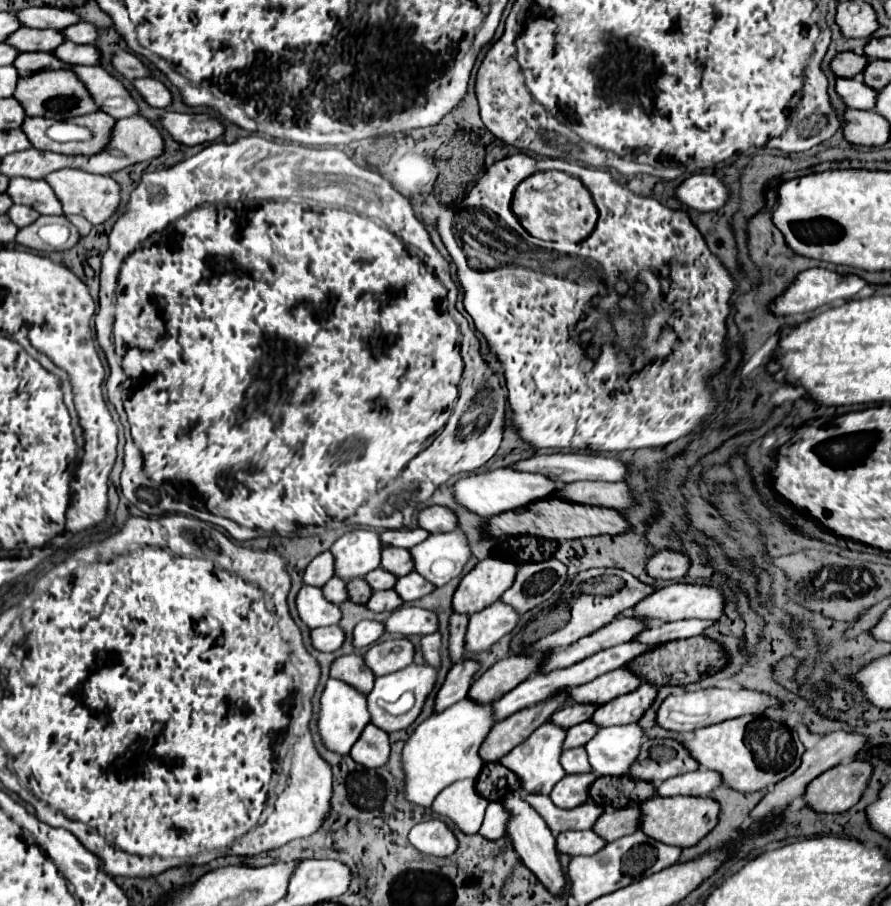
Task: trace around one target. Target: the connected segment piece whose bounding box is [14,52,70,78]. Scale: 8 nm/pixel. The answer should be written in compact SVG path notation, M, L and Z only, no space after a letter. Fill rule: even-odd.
M26 52L26 54L18 54L18 58L14 60L14 68L24 78L24 76L30 76L38 70L70 68L70 64L58 62L58 58L54 58L54 54L50 54L50 52Z

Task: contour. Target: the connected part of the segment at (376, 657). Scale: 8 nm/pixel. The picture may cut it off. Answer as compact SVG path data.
M392 638L386 642L376 642L362 658L374 676L384 676L410 666L412 654L412 642L408 642L406 638Z

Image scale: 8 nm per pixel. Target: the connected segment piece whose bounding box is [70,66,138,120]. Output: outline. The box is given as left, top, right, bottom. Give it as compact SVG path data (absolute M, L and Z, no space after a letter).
M72 66L70 70L86 86L92 100L96 102L96 106L102 112L110 114L116 120L138 114L138 106L132 100L132 96L128 94L128 90L114 76L110 76L104 68L100 68L100 66Z

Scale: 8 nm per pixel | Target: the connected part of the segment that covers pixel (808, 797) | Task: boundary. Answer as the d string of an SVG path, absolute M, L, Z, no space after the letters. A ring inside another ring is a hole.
M868 762L838 764L808 784L804 792L806 806L814 812L846 812L860 800L870 774Z

